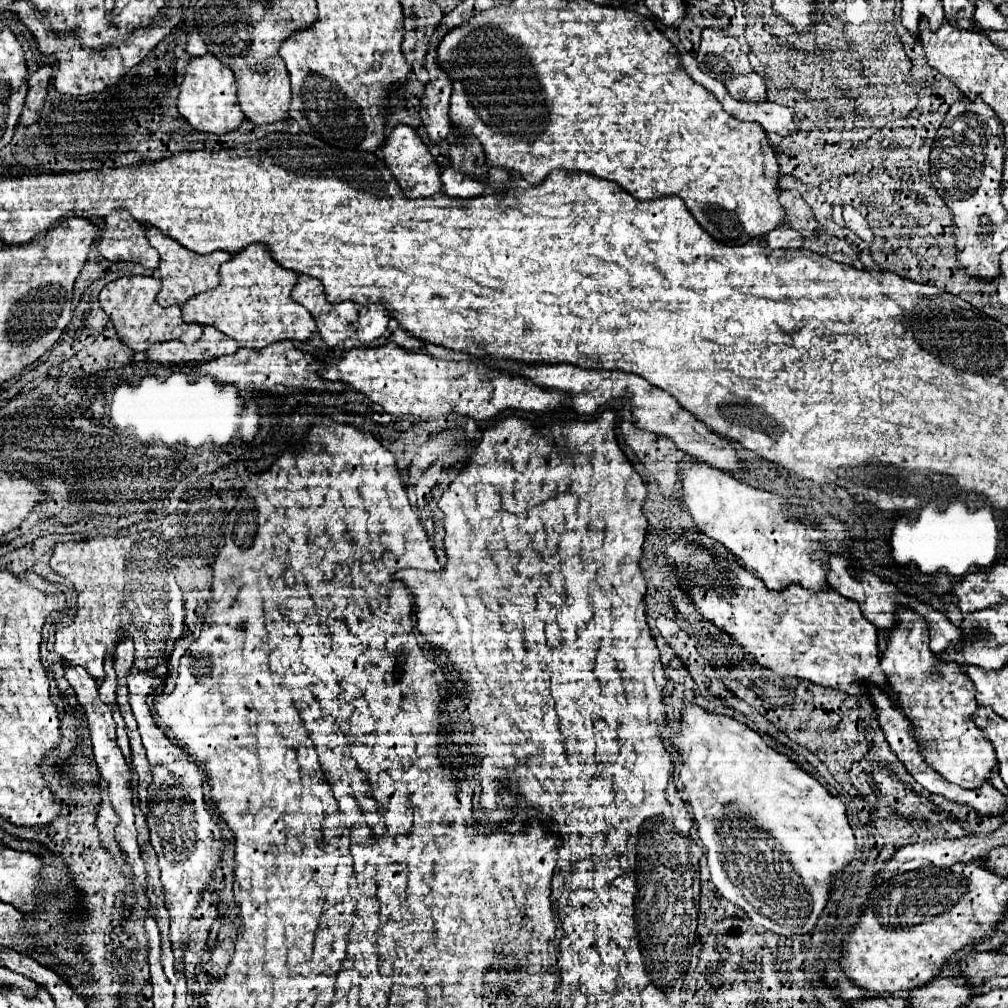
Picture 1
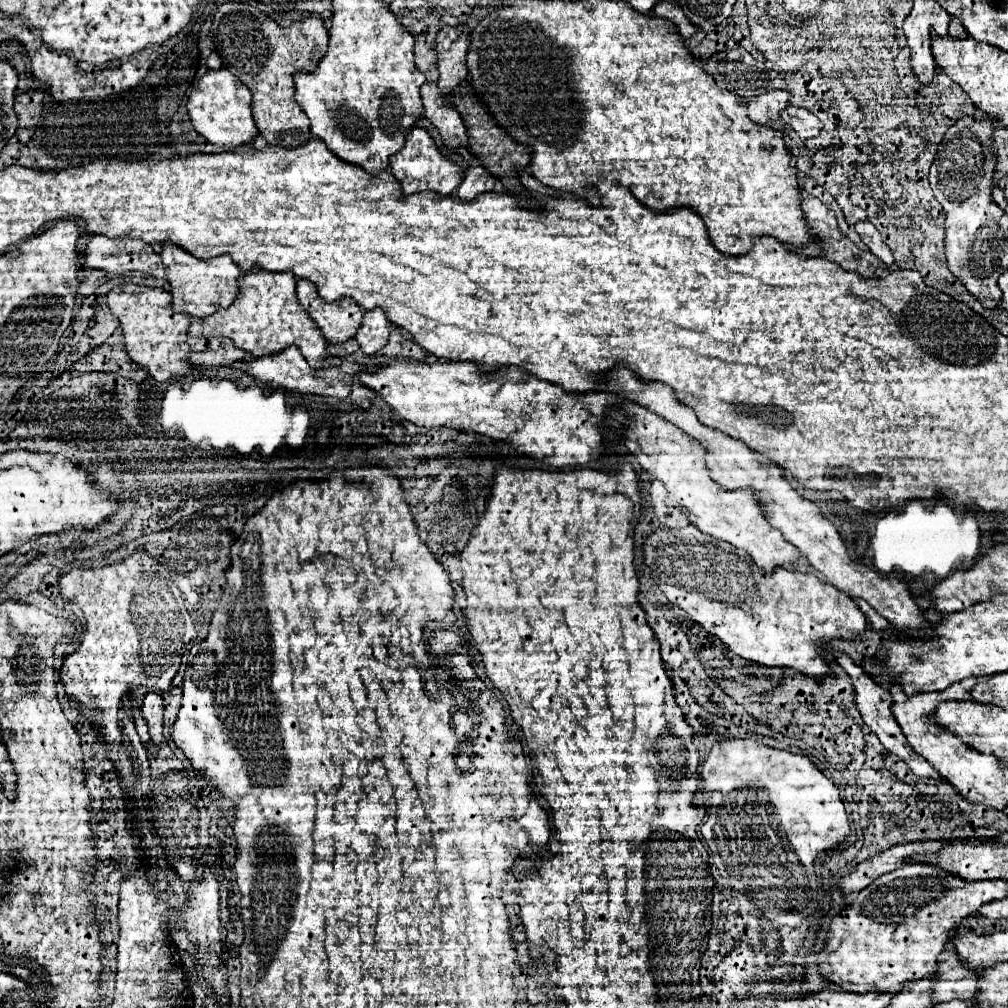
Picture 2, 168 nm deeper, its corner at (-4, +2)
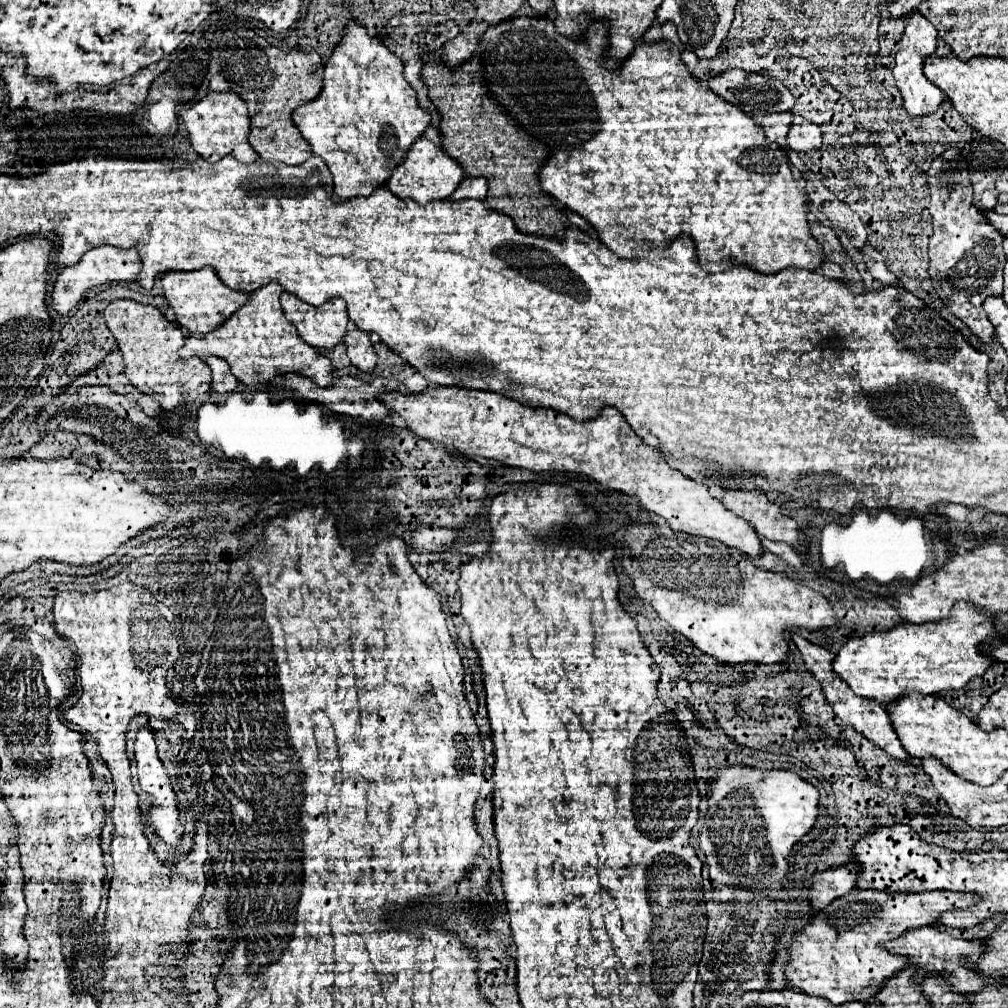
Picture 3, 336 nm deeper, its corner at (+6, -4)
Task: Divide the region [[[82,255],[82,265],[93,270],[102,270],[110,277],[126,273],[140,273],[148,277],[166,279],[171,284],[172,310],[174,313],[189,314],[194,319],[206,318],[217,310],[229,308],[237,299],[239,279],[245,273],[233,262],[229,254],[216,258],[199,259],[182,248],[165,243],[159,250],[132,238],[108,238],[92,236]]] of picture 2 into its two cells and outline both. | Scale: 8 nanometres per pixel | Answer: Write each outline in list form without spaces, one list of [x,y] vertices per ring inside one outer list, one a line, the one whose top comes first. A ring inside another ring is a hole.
[[[92,236],[87,242],[87,248],[82,255],[82,265],[93,270],[102,270],[108,273],[110,277],[124,275],[126,273],[140,273],[148,277],[157,279],[166,279],[165,267],[160,258],[159,251],[142,242],[139,239],[132,238],[108,238],[107,236]]]
[[[168,243],[163,244],[158,251],[165,267],[166,281],[171,284],[170,294],[174,313],[189,314],[194,319],[206,318],[217,310],[229,308],[237,299],[239,279],[244,277],[245,273],[238,268],[229,254],[203,260]]]

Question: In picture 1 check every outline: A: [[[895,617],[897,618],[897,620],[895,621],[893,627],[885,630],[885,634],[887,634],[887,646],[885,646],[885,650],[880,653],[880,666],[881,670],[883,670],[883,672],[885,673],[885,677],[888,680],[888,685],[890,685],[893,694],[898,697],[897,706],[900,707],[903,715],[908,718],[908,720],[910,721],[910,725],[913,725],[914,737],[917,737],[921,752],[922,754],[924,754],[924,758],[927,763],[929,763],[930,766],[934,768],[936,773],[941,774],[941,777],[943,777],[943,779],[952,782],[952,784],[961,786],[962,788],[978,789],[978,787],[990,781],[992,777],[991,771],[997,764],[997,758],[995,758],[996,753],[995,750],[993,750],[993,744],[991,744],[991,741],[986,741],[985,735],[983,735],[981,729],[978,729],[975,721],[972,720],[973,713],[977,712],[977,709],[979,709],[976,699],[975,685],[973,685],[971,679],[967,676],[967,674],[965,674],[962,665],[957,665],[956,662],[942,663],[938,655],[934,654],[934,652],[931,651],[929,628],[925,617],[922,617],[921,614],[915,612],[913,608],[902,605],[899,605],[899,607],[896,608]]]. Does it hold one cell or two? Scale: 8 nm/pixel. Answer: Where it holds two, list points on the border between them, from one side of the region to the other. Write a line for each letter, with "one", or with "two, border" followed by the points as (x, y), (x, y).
A: one

